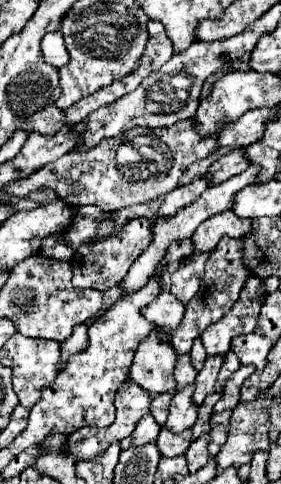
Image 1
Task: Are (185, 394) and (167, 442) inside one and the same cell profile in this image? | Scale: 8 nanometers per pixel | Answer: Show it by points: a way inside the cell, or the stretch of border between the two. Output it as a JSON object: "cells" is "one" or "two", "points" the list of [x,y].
{"cells":"two","points":[[163,427],[168,429],[168,431],[171,431],[172,433],[182,433],[182,431],[185,431],[186,429],[191,429]]}

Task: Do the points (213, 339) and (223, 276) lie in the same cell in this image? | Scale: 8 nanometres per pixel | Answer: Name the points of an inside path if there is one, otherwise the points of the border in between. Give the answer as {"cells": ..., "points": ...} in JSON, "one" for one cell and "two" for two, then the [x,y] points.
{"cells":"two","points":[[200,338],[200,335],[210,325],[217,323],[230,311],[232,305],[235,305],[240,291],[244,288],[251,274]]}

